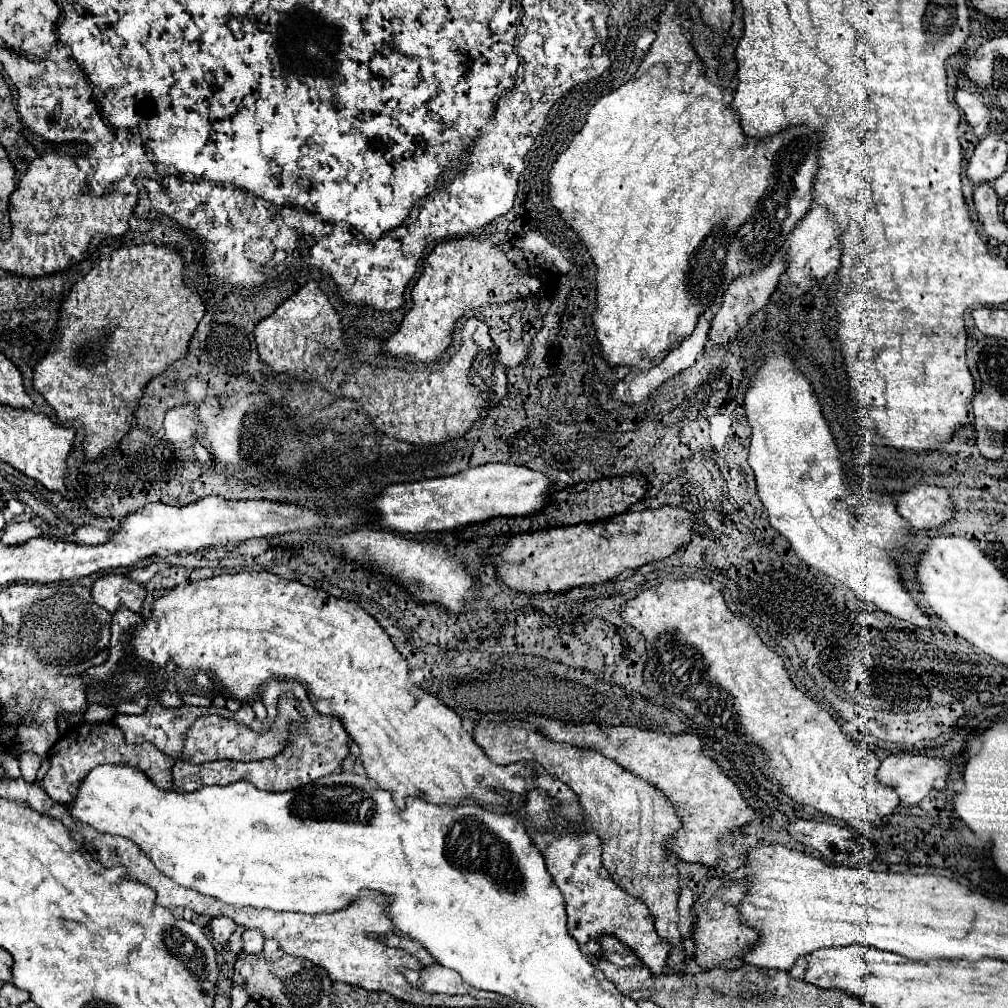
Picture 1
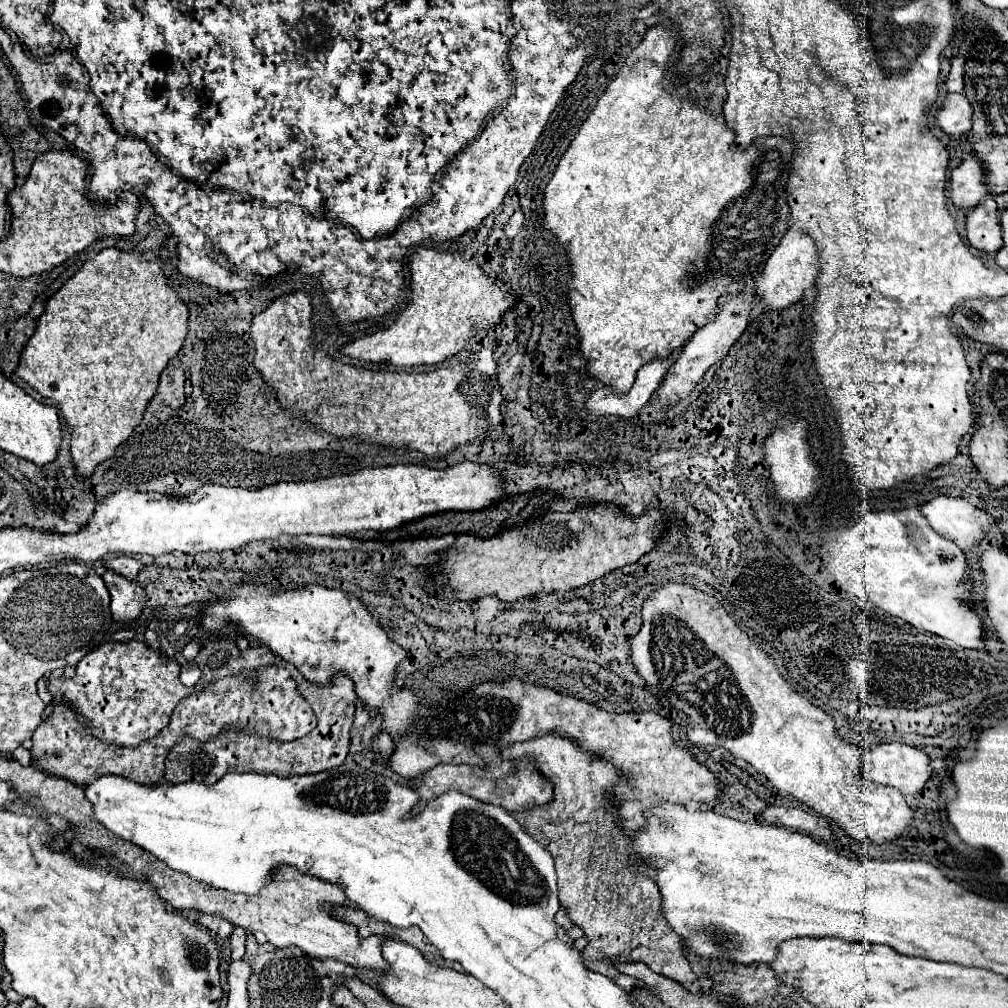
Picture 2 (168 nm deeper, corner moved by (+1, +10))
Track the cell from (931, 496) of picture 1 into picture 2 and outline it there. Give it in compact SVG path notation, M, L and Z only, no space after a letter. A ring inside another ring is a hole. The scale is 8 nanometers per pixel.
M936 496L932 502L922 504L920 512L936 532L954 540L962 550L978 548L994 524L990 514L964 498L952 496Z

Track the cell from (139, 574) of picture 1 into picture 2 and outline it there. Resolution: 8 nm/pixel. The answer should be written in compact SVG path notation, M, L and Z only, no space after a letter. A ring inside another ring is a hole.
M116 556L104 564L104 570L112 570L128 580L136 580L140 568L142 568L142 562L136 558L130 558L130 556Z

